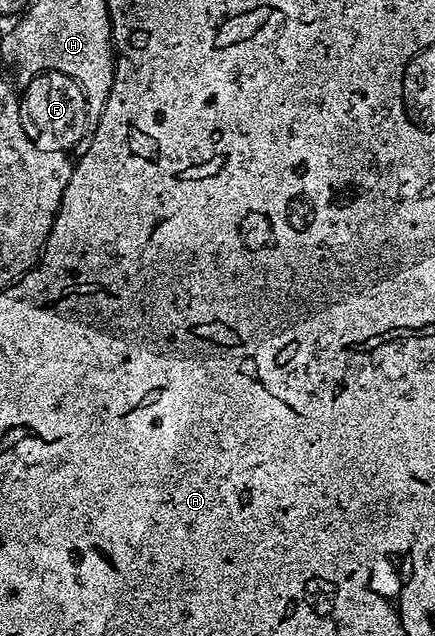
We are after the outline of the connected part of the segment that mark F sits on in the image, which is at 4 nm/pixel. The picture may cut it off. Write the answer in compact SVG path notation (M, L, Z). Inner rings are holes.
M53 70L36 74L29 81L19 97L20 123L23 125L24 133L39 151L70 152L81 139L82 119L85 119L85 93L81 85L73 77Z

